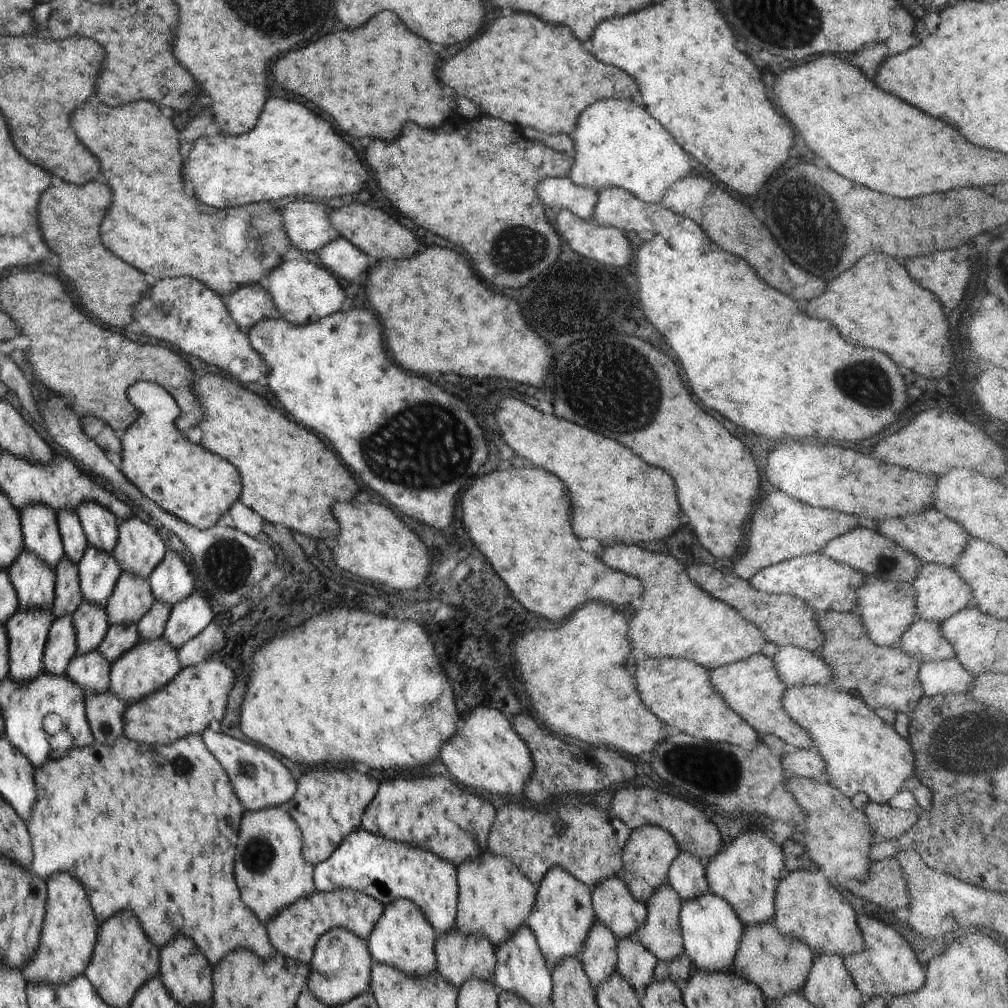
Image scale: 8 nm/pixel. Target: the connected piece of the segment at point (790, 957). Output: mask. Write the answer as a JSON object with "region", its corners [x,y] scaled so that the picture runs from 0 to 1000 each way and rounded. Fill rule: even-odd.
{"region":[[[766,913],[738,921],[737,935],[730,946],[726,966],[748,976],[756,984],[759,993],[766,993],[785,985],[796,985],[810,950],[808,944],[787,930],[776,930]]]}

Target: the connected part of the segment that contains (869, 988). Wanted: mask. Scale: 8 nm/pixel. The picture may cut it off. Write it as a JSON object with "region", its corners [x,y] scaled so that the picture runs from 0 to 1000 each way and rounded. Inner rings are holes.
{"region":[[[851,908],[850,915],[858,940],[852,946],[837,949],[836,956],[856,992],[859,994],[866,989],[875,989],[882,995],[889,988],[913,983],[913,980],[917,979],[919,968],[915,962],[916,958],[899,933],[887,921],[879,919],[869,911]]]}

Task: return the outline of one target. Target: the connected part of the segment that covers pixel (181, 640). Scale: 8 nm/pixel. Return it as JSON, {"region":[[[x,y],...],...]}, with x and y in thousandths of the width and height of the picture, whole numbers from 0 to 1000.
{"region":[[[196,585],[170,603],[162,632],[171,644],[183,642],[197,631],[210,617],[213,609],[206,593]]]}

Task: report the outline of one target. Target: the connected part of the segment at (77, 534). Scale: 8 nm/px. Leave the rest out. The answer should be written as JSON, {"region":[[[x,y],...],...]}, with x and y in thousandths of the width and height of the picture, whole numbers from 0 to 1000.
{"region":[[[64,505],[57,508],[57,522],[63,544],[64,554],[77,561],[87,545],[78,513],[75,508]]]}

